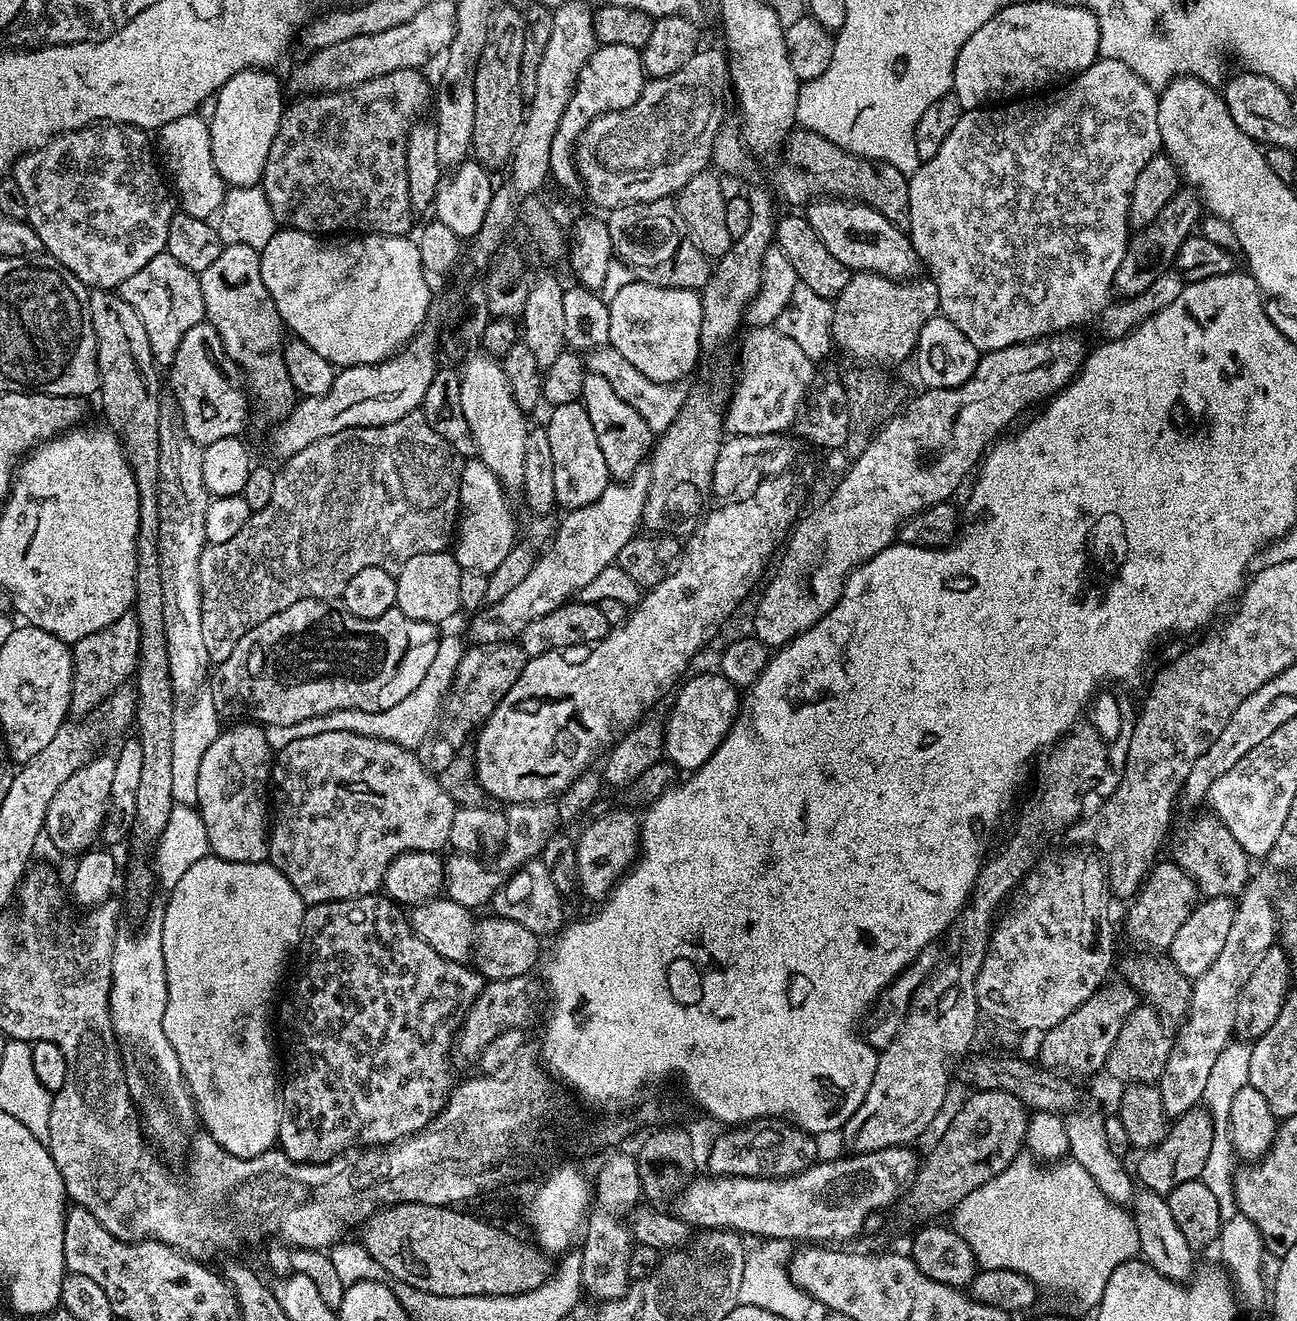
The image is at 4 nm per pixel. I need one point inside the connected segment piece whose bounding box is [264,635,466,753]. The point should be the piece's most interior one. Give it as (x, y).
(411, 723)

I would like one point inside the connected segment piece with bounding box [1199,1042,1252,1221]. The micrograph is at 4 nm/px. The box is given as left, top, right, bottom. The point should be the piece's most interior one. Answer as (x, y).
(1229, 1074)

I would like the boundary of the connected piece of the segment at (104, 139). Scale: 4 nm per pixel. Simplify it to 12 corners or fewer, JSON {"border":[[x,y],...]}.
{"border":[[89,124],[11,179],[44,252],[119,289],[166,249],[145,129]]}

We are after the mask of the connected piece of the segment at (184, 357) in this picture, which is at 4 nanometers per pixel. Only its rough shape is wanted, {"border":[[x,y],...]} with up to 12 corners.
{"border":[[186,330],[170,395],[201,446],[240,436],[250,396],[218,330]]}

